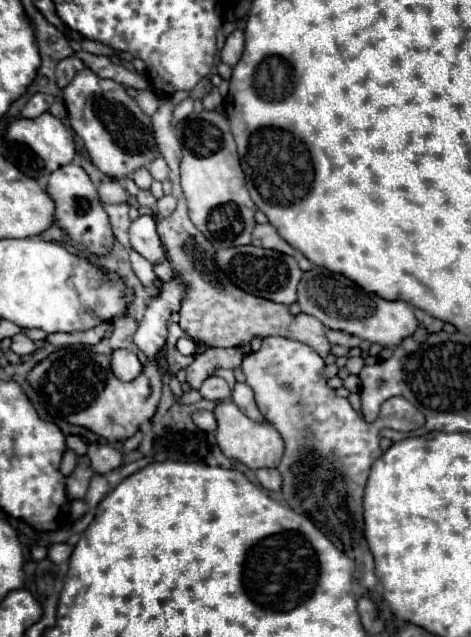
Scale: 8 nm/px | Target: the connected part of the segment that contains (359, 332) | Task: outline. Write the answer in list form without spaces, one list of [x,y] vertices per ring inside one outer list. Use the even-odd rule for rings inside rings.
[[[315,266],[309,272],[305,272],[301,282],[299,282],[297,292],[299,292],[297,302],[301,306],[301,312],[315,316],[331,330],[355,334],[361,340],[377,342],[383,348],[397,348],[405,338],[413,336],[415,330],[419,328],[419,322],[413,314],[413,308],[407,302],[383,300],[377,294],[365,292],[349,278],[345,278],[341,274],[333,274],[325,268]],[[309,284],[311,284],[311,290],[309,290]]]

